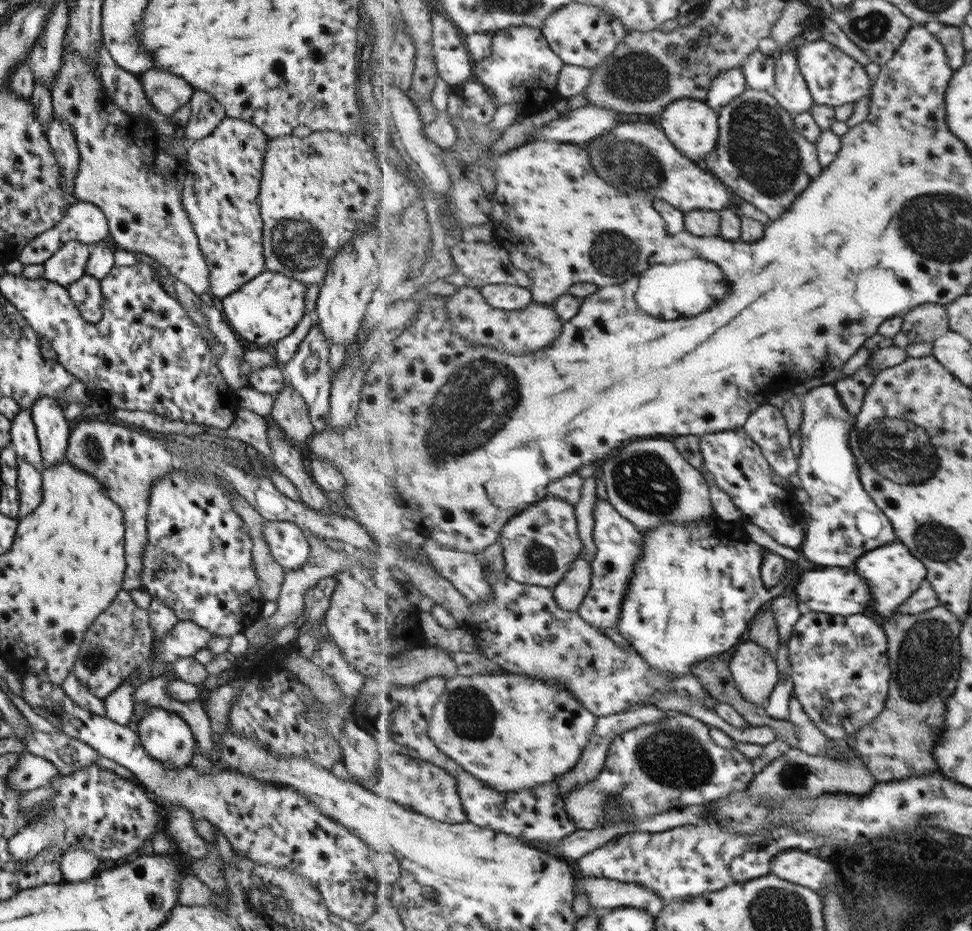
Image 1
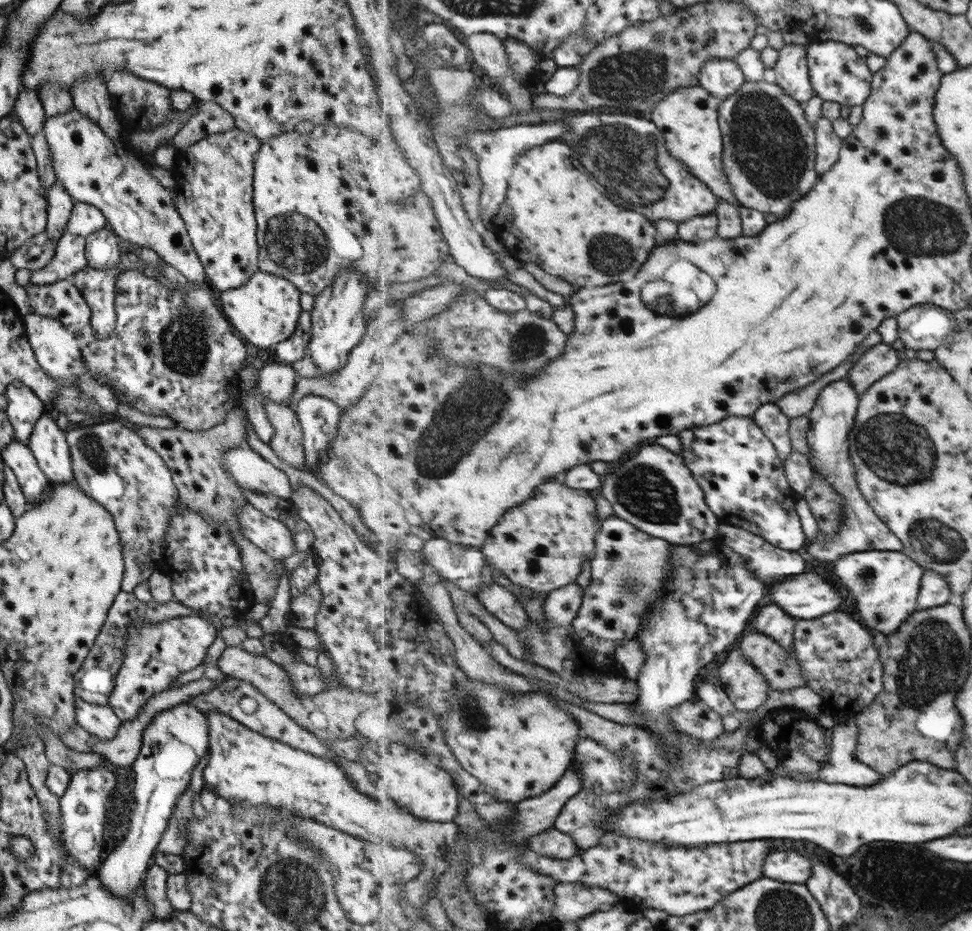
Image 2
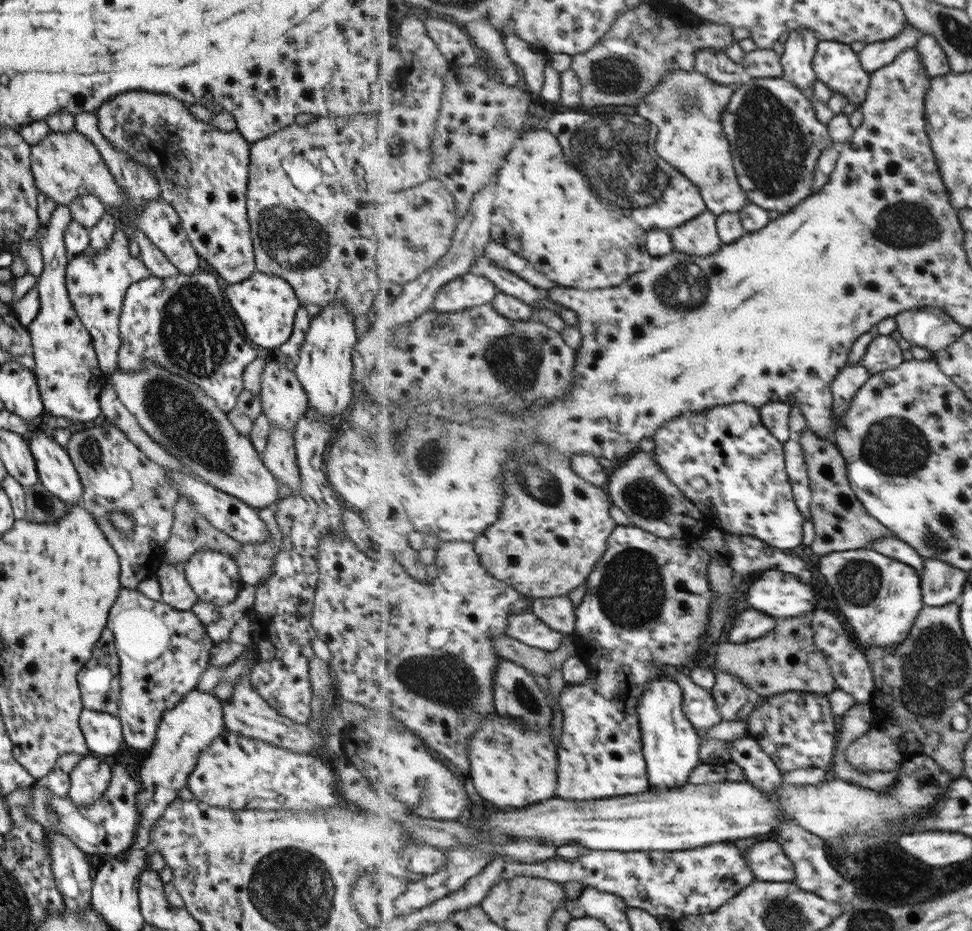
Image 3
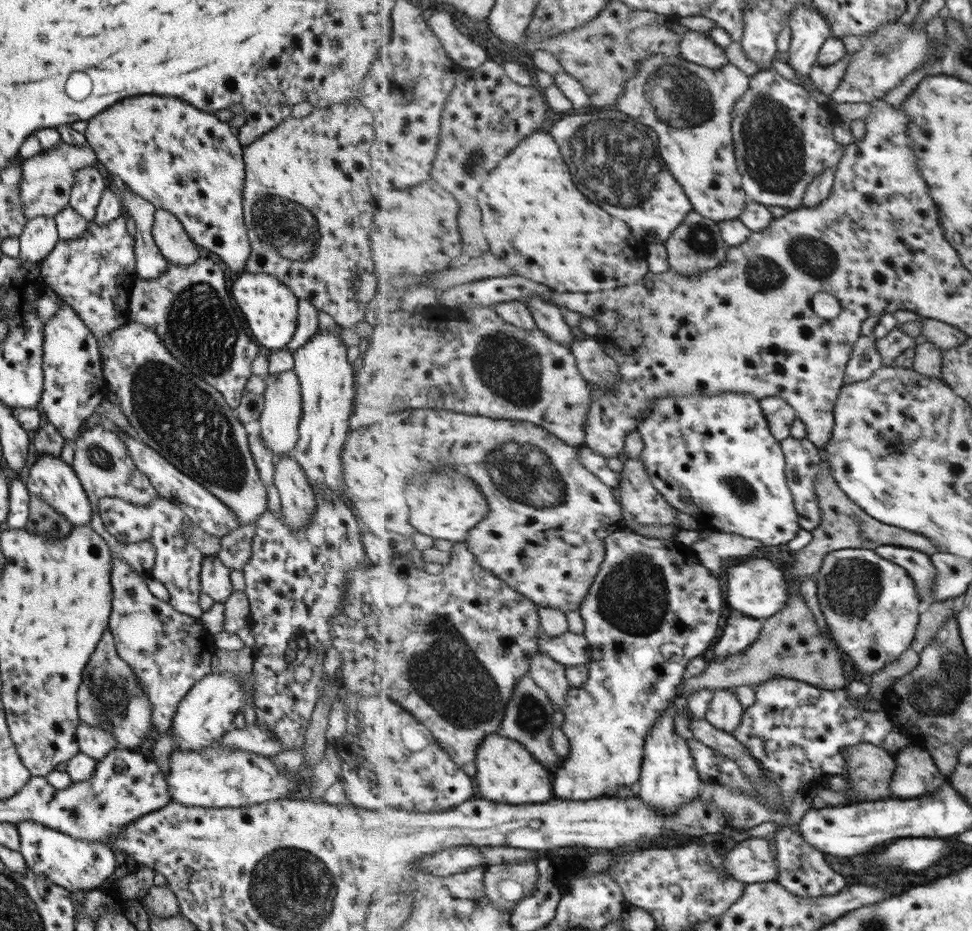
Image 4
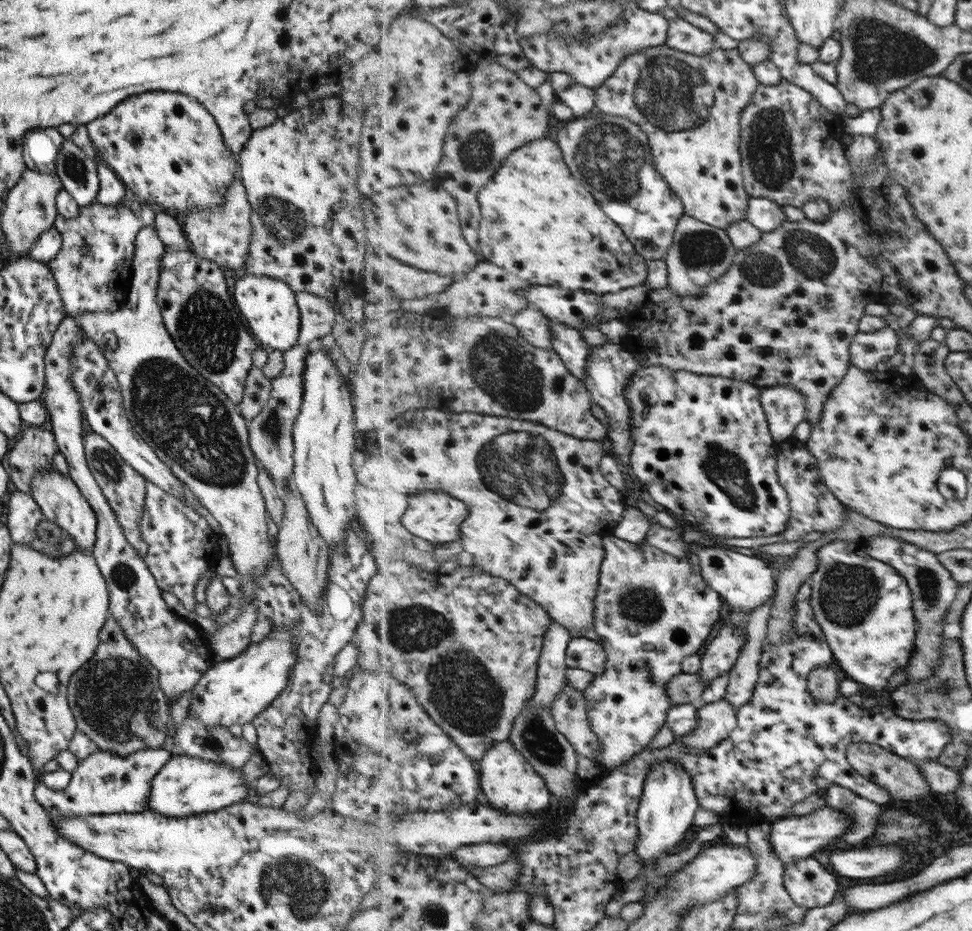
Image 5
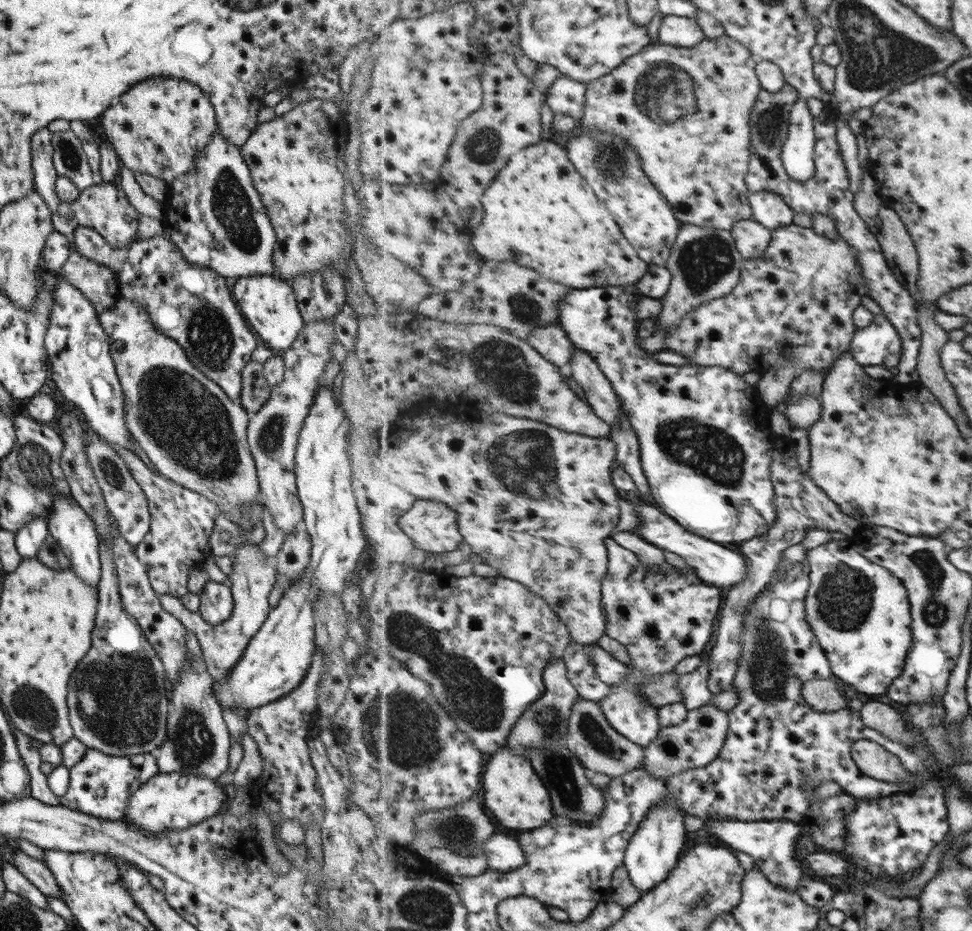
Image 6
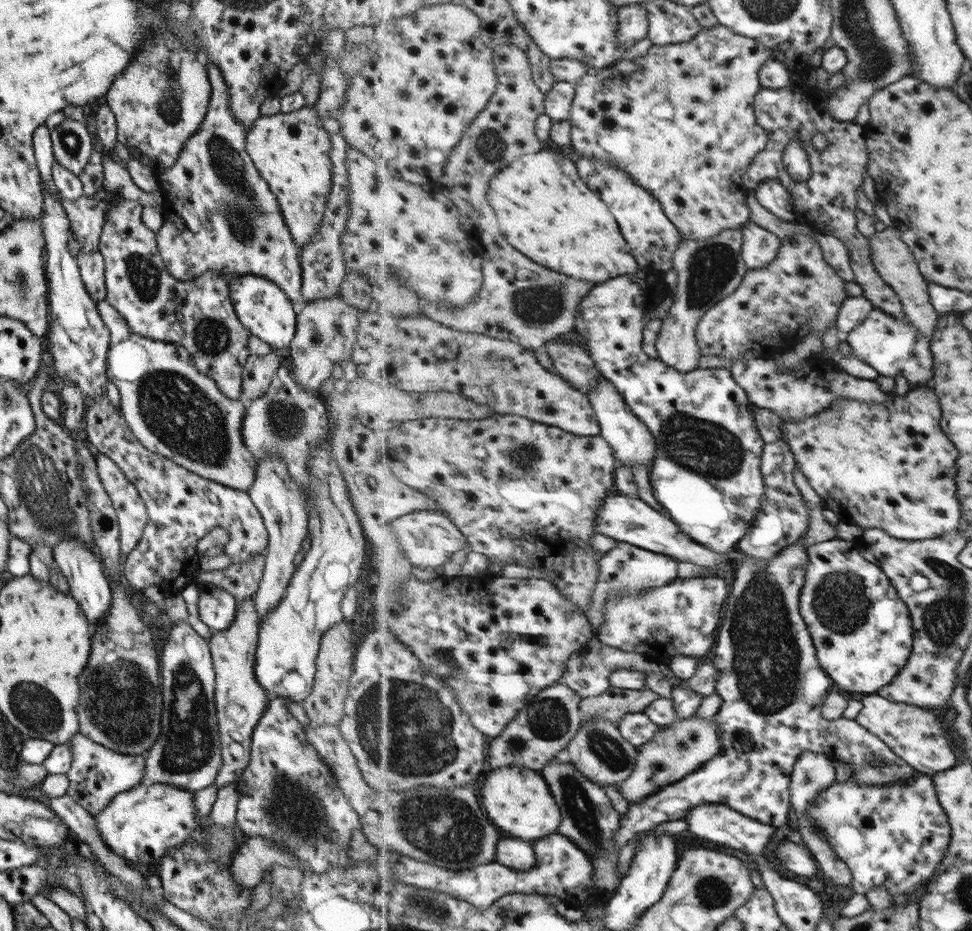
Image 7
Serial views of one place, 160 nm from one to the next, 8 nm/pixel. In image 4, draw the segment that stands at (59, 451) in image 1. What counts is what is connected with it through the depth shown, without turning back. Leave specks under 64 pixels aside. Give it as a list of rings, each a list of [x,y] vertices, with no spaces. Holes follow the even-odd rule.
[[[50,454],[39,455],[35,458],[27,474],[29,478],[27,478],[24,486],[29,495],[33,494],[42,498],[59,514],[62,514],[73,527],[89,524],[91,509],[88,498],[71,466],[66,465],[58,456]]]

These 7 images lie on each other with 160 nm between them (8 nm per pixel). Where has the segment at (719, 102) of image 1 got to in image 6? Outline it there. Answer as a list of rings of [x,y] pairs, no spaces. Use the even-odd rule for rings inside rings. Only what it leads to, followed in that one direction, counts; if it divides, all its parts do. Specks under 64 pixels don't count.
[[[675,15],[663,16],[658,30],[659,42],[675,47],[695,48],[706,37],[697,19]]]

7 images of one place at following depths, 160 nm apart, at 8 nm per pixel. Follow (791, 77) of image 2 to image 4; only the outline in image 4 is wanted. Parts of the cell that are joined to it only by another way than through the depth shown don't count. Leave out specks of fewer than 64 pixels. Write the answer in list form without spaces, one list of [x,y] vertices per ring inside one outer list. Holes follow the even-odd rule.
[[[797,5],[790,16],[792,30],[788,63],[800,74],[810,75],[818,64],[822,46],[833,37],[829,21],[824,14],[805,5]]]

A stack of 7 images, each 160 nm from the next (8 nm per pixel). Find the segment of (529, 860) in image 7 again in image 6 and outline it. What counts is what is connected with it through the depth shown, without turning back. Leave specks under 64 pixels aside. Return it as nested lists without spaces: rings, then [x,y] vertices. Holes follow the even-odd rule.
[[[495,834],[485,848],[490,869],[512,872],[527,864],[527,854],[518,840],[503,834]]]

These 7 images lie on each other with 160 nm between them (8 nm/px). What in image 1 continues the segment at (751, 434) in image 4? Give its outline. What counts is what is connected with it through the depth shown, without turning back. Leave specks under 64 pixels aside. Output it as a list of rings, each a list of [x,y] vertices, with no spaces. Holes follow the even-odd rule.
[[[744,427],[704,434],[700,439],[708,473],[744,512],[744,519],[767,532],[777,543],[795,550],[801,548],[806,539],[807,525],[798,508],[797,490],[792,486],[781,488],[773,484],[775,472],[770,462]]]

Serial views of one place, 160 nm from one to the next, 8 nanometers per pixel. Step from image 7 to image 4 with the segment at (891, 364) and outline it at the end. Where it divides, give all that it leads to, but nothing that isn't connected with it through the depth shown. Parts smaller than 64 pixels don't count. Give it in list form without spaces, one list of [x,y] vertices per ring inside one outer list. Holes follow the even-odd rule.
[[[862,335],[853,348],[844,385],[868,380],[883,366],[883,354],[877,349],[877,339]]]

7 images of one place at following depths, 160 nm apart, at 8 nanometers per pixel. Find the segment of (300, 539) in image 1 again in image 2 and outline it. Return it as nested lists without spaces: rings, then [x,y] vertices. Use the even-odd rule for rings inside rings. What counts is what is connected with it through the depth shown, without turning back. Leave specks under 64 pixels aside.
[[[247,503],[236,510],[244,535],[274,560],[284,560],[294,553],[292,534],[283,523],[265,516]]]

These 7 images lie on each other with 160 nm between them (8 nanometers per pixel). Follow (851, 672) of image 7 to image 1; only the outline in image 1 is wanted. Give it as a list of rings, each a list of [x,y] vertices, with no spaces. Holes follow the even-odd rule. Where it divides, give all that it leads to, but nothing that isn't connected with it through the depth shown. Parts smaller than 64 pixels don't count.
[[[899,540],[869,551],[856,562],[855,568],[862,578],[866,578],[871,592],[875,592],[872,614],[879,613],[884,620],[899,613],[901,606],[918,588],[922,587],[928,577],[926,564],[923,564],[923,561],[919,560],[911,549],[906,544],[901,544]]]

